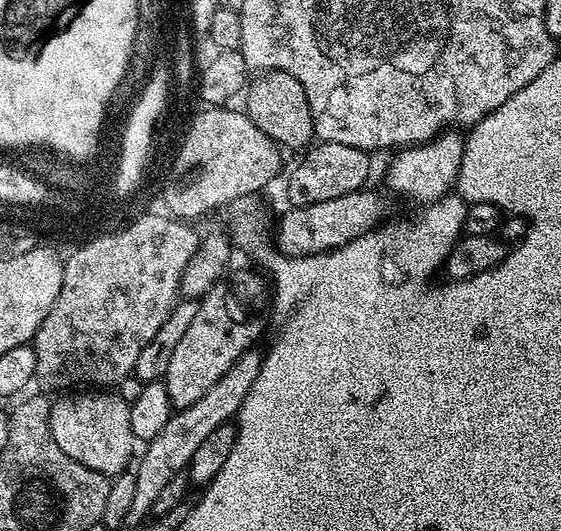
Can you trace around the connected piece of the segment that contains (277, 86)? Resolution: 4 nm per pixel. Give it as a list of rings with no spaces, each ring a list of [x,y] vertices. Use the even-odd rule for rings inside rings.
[[[263,71],[258,79],[249,84],[244,92],[244,110],[246,115],[272,141],[287,152],[298,151],[311,146],[314,139],[314,126],[312,125],[312,109],[308,105],[308,97],[304,93],[304,85],[292,77],[292,73],[283,71]]]

